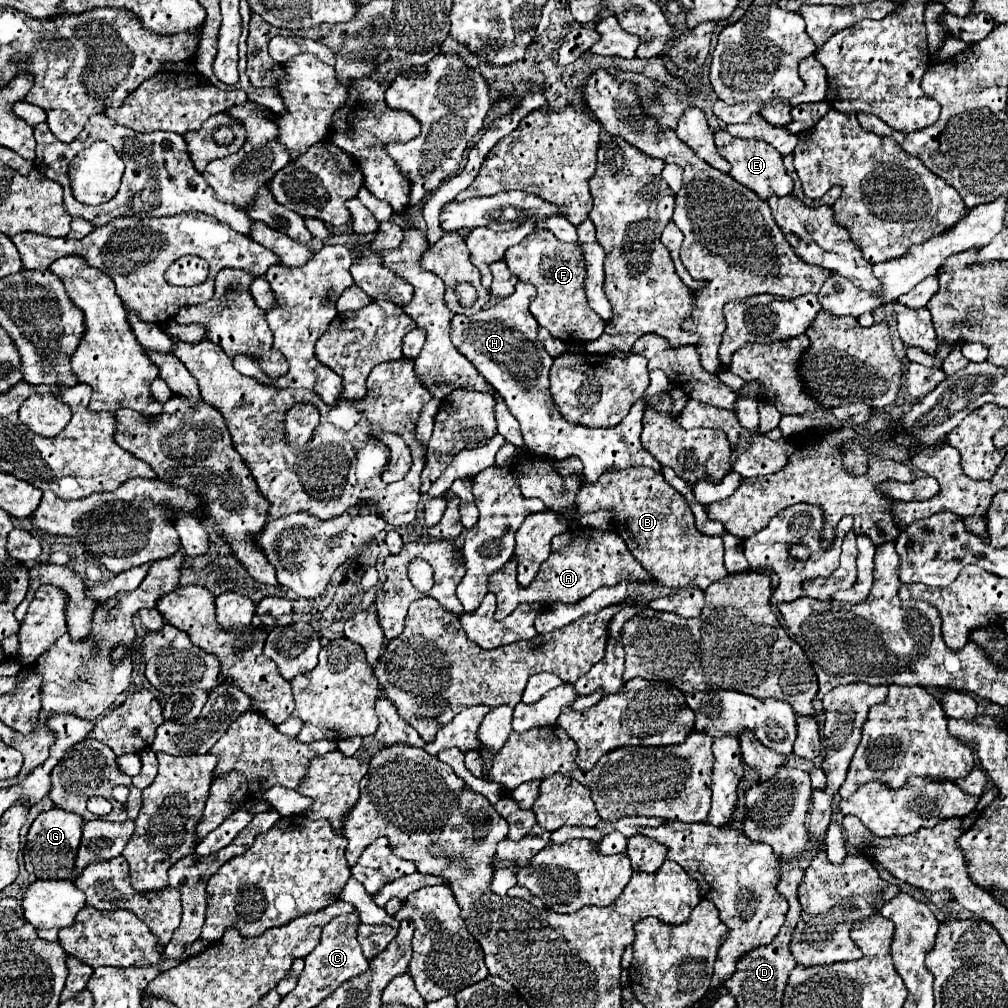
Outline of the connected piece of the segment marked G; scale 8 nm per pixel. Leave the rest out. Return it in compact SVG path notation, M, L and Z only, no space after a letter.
M52 808L48 812L38 814L34 824L28 832L28 842L24 850L24 864L30 874L36 874L36 878L52 878L52 880L64 880L74 870L76 852L82 838L82 824L84 820L72 812L64 812L60 808Z

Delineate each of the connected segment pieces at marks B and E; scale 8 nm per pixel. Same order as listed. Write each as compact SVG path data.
M570 456L564 460L556 460L554 466L562 476L578 476L580 488L576 494L576 514L572 516L572 522L580 522L580 518L588 512L596 510L610 510L612 512L612 528L616 534L622 536L626 542L630 554L650 572L656 576L656 580L668 588L702 588L706 590L712 582L722 580L728 576L724 568L724 546L722 538L718 536L706 536L700 534L694 526L694 516L688 508L688 502L672 488L666 484L664 476L660 472L652 472L652 468L626 468L626 470L616 470L616 472L604 472L596 482L588 484L582 474L582 464L580 458Z
M720 130L720 132L716 132L716 148L718 148L718 154L732 164L730 174L734 176L734 180L748 186L762 200L768 200L770 196L786 196L792 192L794 182L782 164L782 156L768 142L754 140L754 138L742 140L742 138L734 138L726 130Z

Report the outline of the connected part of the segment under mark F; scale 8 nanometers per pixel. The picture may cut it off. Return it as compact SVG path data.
M536 230L528 234L520 244L508 248L504 256L510 272L518 276L522 282L530 282L536 286L538 296L530 304L530 312L536 318L536 322L548 332L552 332L554 338L564 342L592 342L602 336L604 322L596 312L588 306L586 292L584 292L584 254L580 252L578 244L560 242L552 232L546 230L546 240L542 238L542 232Z

